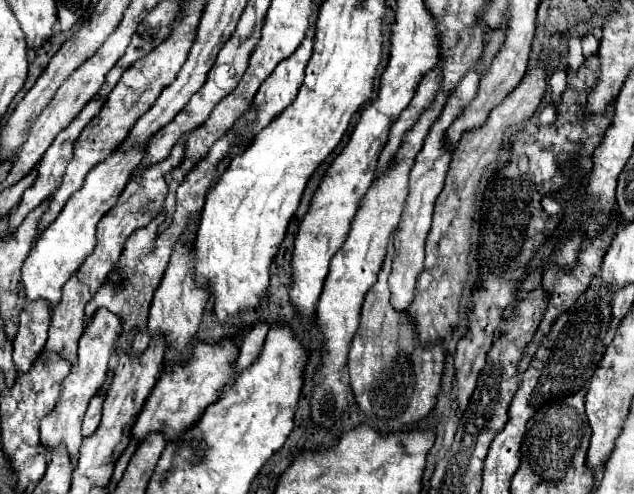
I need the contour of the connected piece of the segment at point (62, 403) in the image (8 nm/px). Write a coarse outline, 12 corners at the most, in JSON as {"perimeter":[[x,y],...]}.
{"perimeter":[[105,310],[79,338],[41,444],[79,458],[83,414],[105,382],[121,322]]}

